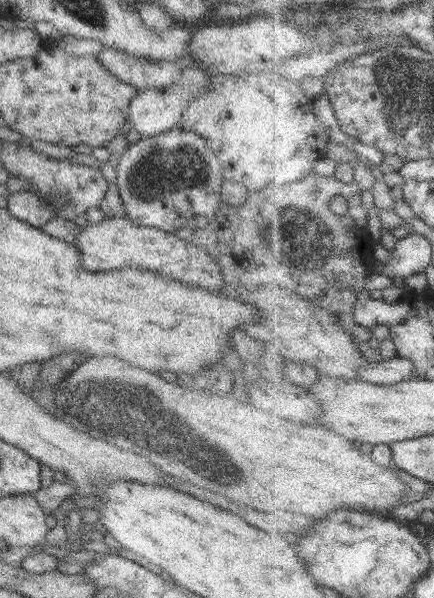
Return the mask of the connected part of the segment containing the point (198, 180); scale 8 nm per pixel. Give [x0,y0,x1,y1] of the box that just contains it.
[115,129,221,232]

